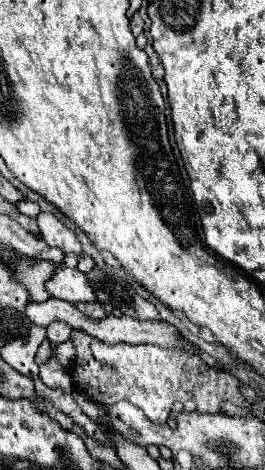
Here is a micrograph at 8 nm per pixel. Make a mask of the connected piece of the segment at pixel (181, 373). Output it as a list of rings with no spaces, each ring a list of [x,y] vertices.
[[[71,331],[71,341],[77,349],[75,363],[71,367],[73,383],[77,391],[93,395],[101,405],[115,405],[127,399],[135,407],[143,409],[147,419],[163,425],[171,413],[175,401],[201,403],[201,413],[221,411],[221,401],[241,405],[241,381],[217,367],[205,365],[197,355],[189,355],[179,349],[163,349],[157,345],[107,345],[83,331]]]

